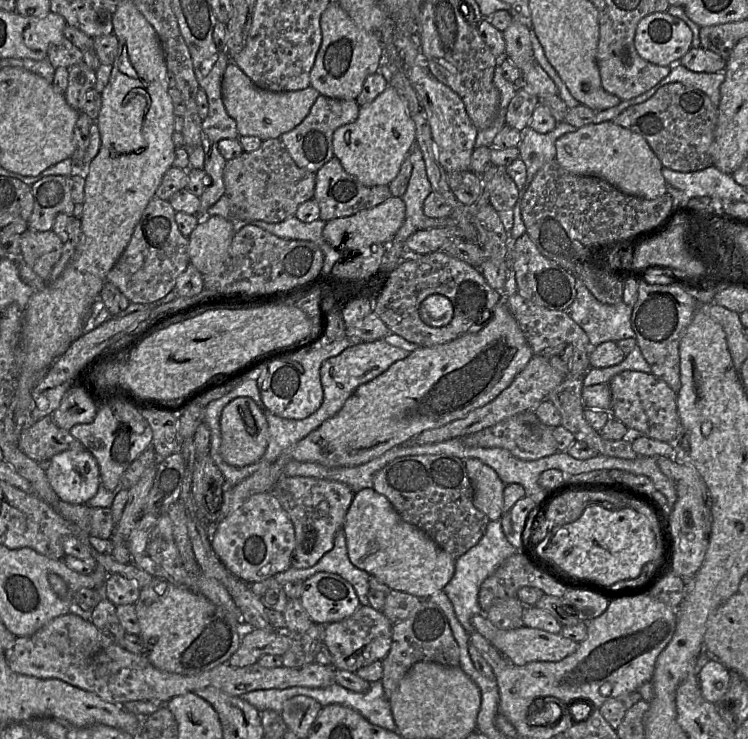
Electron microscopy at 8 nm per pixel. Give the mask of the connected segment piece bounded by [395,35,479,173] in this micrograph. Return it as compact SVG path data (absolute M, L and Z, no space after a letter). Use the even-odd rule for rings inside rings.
M418 35L414 37L396 37L398 54L404 59L404 66L419 102L425 110L430 123L433 142L437 148L437 159L442 168L448 172L470 170L471 155L479 129L470 120L461 97L450 87L439 82L428 70L425 57L421 51Z

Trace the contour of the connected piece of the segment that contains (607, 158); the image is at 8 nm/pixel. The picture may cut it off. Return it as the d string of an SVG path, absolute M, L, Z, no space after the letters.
M613 121L589 124L562 135L555 143L555 161L566 171L606 181L626 195L656 199L667 193L663 165L647 141Z

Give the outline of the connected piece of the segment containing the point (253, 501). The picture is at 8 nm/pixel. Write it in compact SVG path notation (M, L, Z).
M272 491L258 493L212 528L211 546L228 571L251 585L291 567L296 550L295 529Z

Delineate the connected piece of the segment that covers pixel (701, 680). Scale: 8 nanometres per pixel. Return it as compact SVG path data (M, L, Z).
M710 660L699 670L698 683L703 698L716 704L727 693L730 684L729 669L718 660Z

